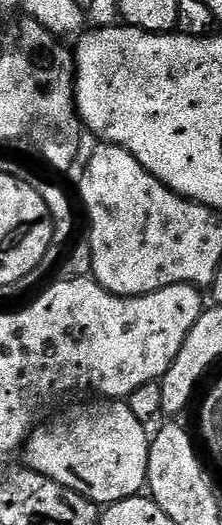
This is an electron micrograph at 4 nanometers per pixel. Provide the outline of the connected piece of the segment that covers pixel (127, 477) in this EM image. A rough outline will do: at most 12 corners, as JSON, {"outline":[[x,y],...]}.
{"outline":[[124,400],[38,424],[24,464],[108,507],[146,488]]}

